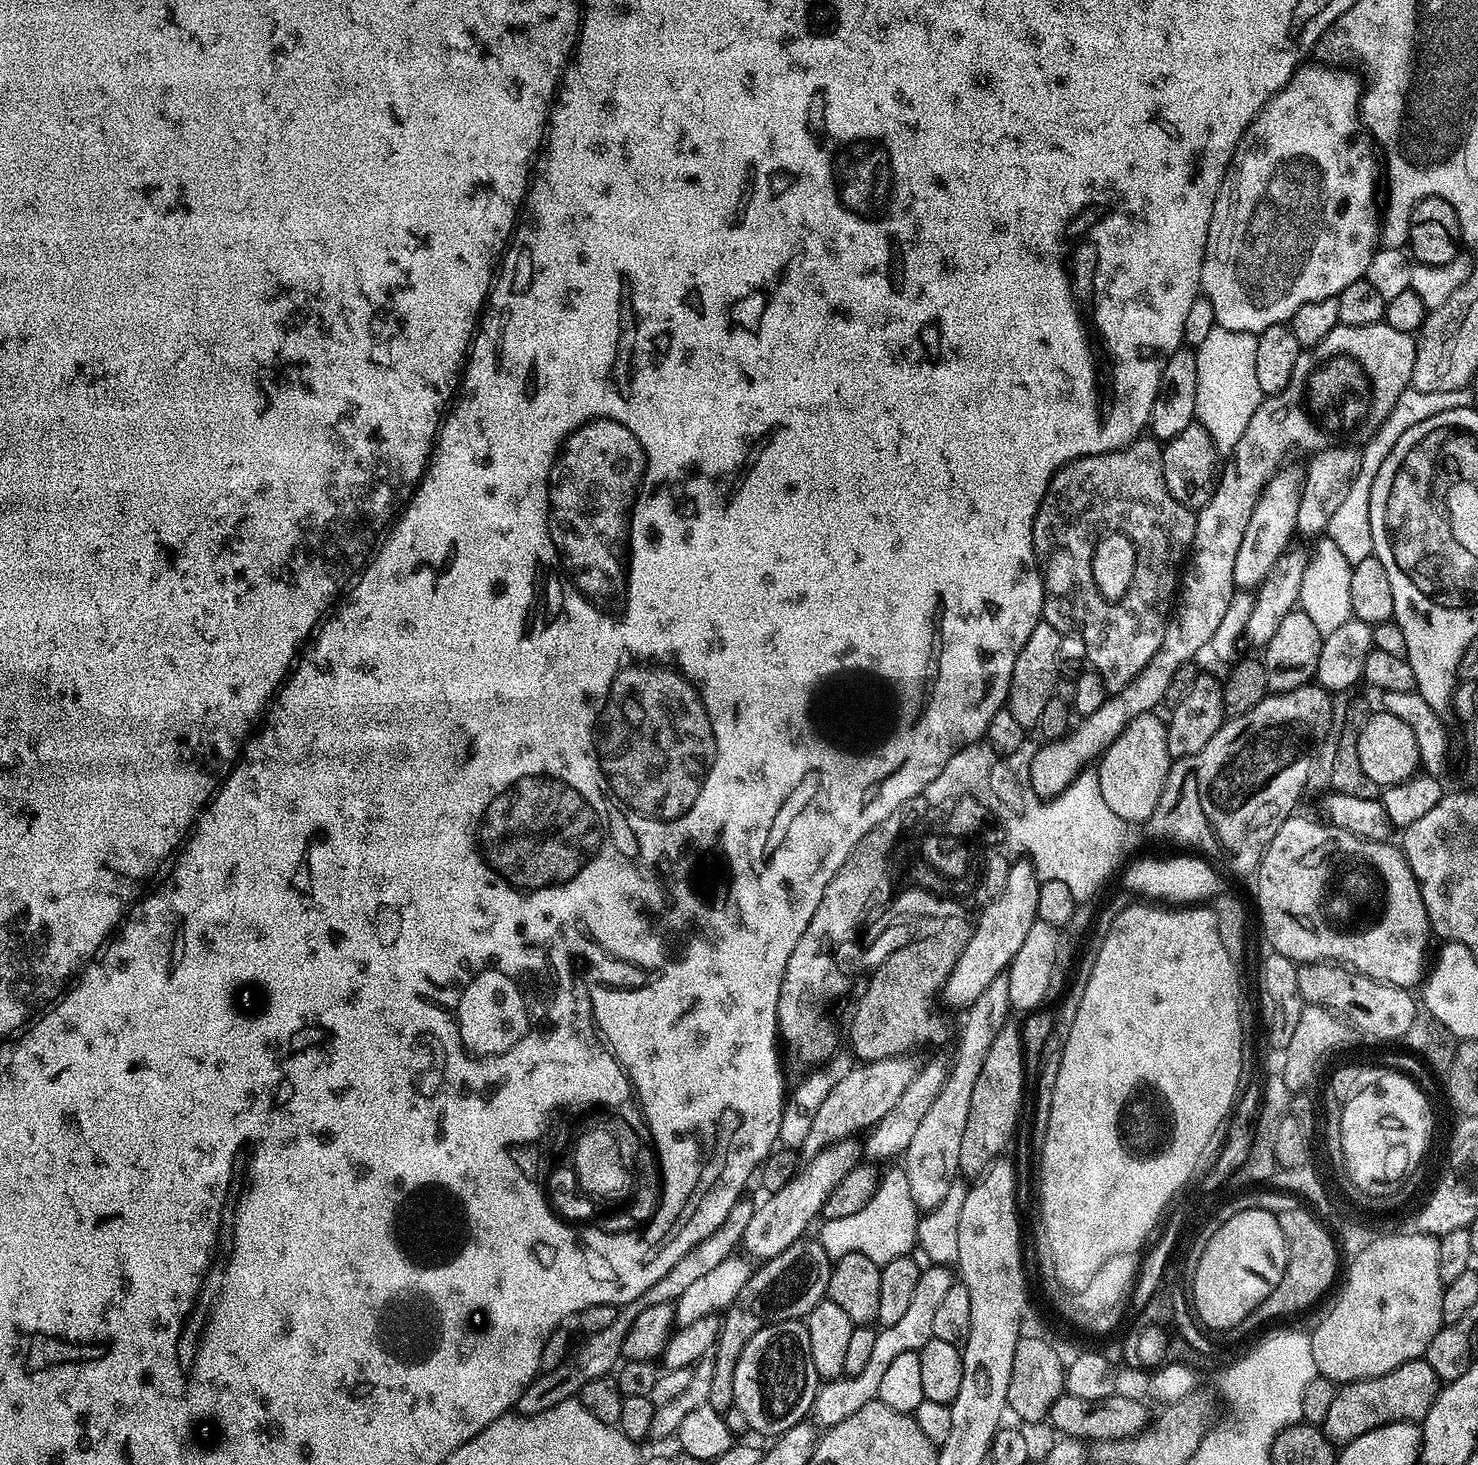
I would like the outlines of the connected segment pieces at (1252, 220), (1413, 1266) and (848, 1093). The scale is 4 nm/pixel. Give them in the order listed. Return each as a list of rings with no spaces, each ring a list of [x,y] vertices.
[[[1314,62],[1297,68],[1288,85],[1254,118],[1254,122],[1244,131],[1244,137],[1238,142],[1232,161],[1228,164],[1228,173],[1220,182],[1218,198],[1214,202],[1214,214],[1210,218],[1210,230],[1206,238],[1200,275],[1202,295],[1210,302],[1210,306],[1214,306],[1214,318],[1221,328],[1258,334],[1275,324],[1291,321],[1298,306],[1306,306],[1306,302],[1318,302],[1322,298],[1337,297],[1342,290],[1346,290],[1346,286],[1350,286],[1350,282],[1358,282],[1367,277],[1370,258],[1378,247],[1378,204],[1376,208],[1378,152],[1360,118],[1361,77],[1359,75],[1356,77],[1348,71],[1350,70],[1334,66],[1319,66]]]
[[[1438,1239],[1389,1240],[1378,1243],[1376,1248],[1368,1248],[1367,1254],[1357,1251],[1353,1256],[1336,1305],[1325,1314],[1324,1321],[1310,1332],[1317,1373],[1337,1382],[1374,1378],[1406,1362],[1421,1359],[1421,1352],[1430,1346],[1442,1314],[1445,1284],[1438,1274]]]
[[[892,1057],[857,1063],[850,1074],[846,1074],[846,1078],[842,1078],[842,1082],[838,1082],[830,1094],[826,1094],[818,1114],[814,1114],[810,1134],[806,1134],[803,1155],[806,1154],[808,1158],[816,1156],[833,1144],[841,1144],[843,1140],[851,1140],[857,1134],[867,1133],[879,1120],[886,1118],[886,1113],[896,1105],[898,1098],[902,1098],[906,1086],[910,1086],[914,1067],[909,1062],[909,1059],[903,1057]]]

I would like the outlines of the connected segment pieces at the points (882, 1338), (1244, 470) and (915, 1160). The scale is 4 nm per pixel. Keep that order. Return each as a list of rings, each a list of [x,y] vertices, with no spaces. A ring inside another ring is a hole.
[[[933,1266],[921,1271],[918,1278],[918,1287],[908,1307],[899,1322],[894,1322],[894,1326],[889,1328],[880,1328],[874,1338],[874,1350],[870,1353],[870,1359],[866,1361],[866,1367],[862,1369],[862,1374],[853,1376],[841,1375],[835,1380],[825,1380],[817,1387],[816,1397],[812,1403],[811,1419],[816,1419],[815,1427],[820,1430],[827,1430],[838,1426],[838,1422],[846,1422],[850,1414],[862,1410],[871,1400],[876,1399],[878,1394],[878,1385],[882,1383],[884,1372],[894,1363],[894,1358],[898,1354],[907,1352],[919,1352],[926,1342],[934,1339],[932,1331],[934,1330],[934,1314],[937,1307],[942,1303],[942,1297],[950,1290],[954,1282],[954,1272],[951,1267]]]
[[[1383,322],[1370,326],[1346,326],[1339,323],[1334,330],[1330,330],[1330,334],[1326,334],[1326,338],[1322,338],[1322,342],[1318,342],[1313,348],[1303,349],[1298,354],[1298,362],[1294,362],[1294,374],[1290,374],[1286,390],[1273,396],[1265,396],[1258,410],[1254,410],[1254,418],[1250,418],[1242,438],[1238,438],[1238,446],[1234,446],[1234,450],[1227,457],[1228,465],[1225,468],[1223,465],[1219,473],[1218,483],[1210,502],[1199,509],[1190,559],[1183,569],[1178,599],[1175,601],[1174,611],[1169,615],[1166,634],[1162,638],[1162,646],[1158,646],[1158,654],[1154,654],[1148,665],[1130,683],[1122,686],[1122,690],[1111,693],[1108,699],[1102,702],[1102,706],[1094,710],[1094,714],[1083,717],[1079,721],[1080,725],[1077,723],[1063,740],[1039,745],[1041,748],[1036,754],[1033,753],[1028,763],[1028,777],[1037,792],[1048,798],[1061,792],[1083,768],[1089,767],[1108,749],[1114,738],[1118,738],[1118,734],[1122,734],[1122,730],[1126,730],[1126,726],[1134,722],[1134,718],[1155,713],[1156,707],[1164,704],[1166,689],[1170,687],[1170,681],[1174,679],[1178,666],[1193,663],[1197,659],[1195,656],[1203,648],[1205,651],[1211,645],[1214,630],[1218,630],[1222,617],[1237,594],[1234,558],[1238,558],[1238,546],[1242,546],[1242,537],[1245,536],[1246,526],[1250,523],[1250,514],[1254,514],[1254,506],[1263,494],[1264,487],[1281,471],[1288,451],[1295,444],[1300,444],[1301,450],[1308,452],[1307,454],[1321,452],[1333,443],[1328,432],[1356,432],[1359,428],[1368,428],[1369,433],[1376,432],[1378,426],[1386,422],[1390,410],[1394,410],[1398,394],[1402,394],[1402,390],[1411,385],[1415,357],[1416,342],[1413,333],[1394,330],[1394,326]],[[1312,403],[1316,403],[1316,420],[1312,420],[1311,414],[1308,413],[1308,407]]]
[[[1007,975],[1000,976],[969,1005],[966,1020],[958,1040],[956,1056],[950,1063],[947,1078],[938,1096],[930,1106],[929,1113],[922,1118],[922,1125],[913,1135],[913,1141],[902,1156],[902,1167],[908,1176],[911,1200],[921,1211],[927,1212],[944,1200],[953,1178],[959,1173],[959,1147],[962,1146],[963,1131],[970,1114],[971,1095],[974,1085],[982,1072],[986,1050],[990,1048],[998,1031],[1008,1022],[1011,1011],[1009,1002],[1009,980]]]

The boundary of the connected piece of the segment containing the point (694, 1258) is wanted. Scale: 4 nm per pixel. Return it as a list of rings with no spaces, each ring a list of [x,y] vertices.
[[[748,1198],[739,1200],[730,1210],[730,1214],[726,1214],[726,1222],[722,1222],[722,1226],[716,1228],[710,1238],[706,1238],[698,1246],[691,1248],[685,1256],[678,1258],[676,1265],[662,1278],[658,1278],[658,1282],[654,1282],[654,1286],[650,1286],[650,1290],[646,1290],[636,1300],[631,1300],[628,1304],[623,1305],[617,1311],[614,1322],[610,1322],[610,1326],[606,1330],[598,1330],[598,1334],[584,1336],[581,1339],[580,1349],[577,1352],[575,1349],[569,1359],[554,1366],[554,1370],[541,1372],[536,1379],[532,1380],[530,1386],[526,1386],[526,1390],[522,1390],[515,1411],[522,1416],[537,1416],[558,1406],[558,1402],[566,1402],[579,1397],[580,1391],[588,1382],[607,1377],[621,1363],[622,1342],[630,1326],[634,1324],[634,1318],[638,1318],[638,1314],[642,1314],[642,1310],[646,1310],[646,1306],[672,1304],[697,1278],[703,1278],[709,1270],[715,1270],[721,1262],[726,1262],[736,1252],[735,1248],[741,1247],[746,1234],[746,1226],[750,1223],[753,1211],[754,1204],[751,1204]]]

